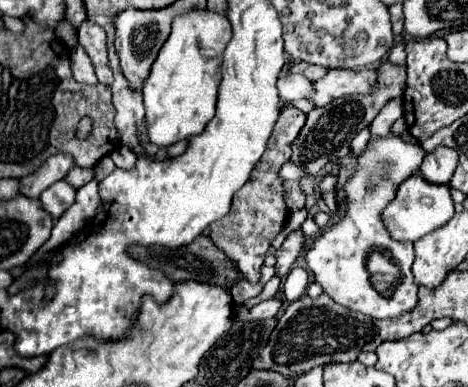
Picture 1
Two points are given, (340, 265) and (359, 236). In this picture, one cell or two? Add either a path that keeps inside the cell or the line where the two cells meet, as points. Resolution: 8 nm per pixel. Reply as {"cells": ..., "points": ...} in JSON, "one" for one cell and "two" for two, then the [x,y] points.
{"cells":"one","points":[[352,264]]}

